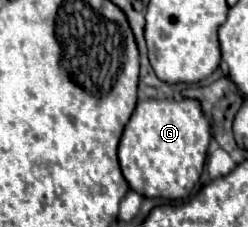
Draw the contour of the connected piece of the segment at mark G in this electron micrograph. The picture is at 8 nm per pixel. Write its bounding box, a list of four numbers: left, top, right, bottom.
[118,99,210,199]

